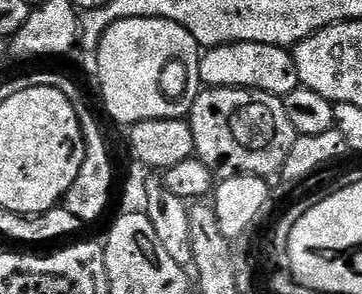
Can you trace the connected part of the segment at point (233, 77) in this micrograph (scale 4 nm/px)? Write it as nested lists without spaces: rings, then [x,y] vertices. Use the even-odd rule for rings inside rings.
[[[224,43],[202,54],[199,65],[202,84],[210,87],[251,87],[284,97],[299,86],[301,78],[292,54],[286,48],[262,43]]]

